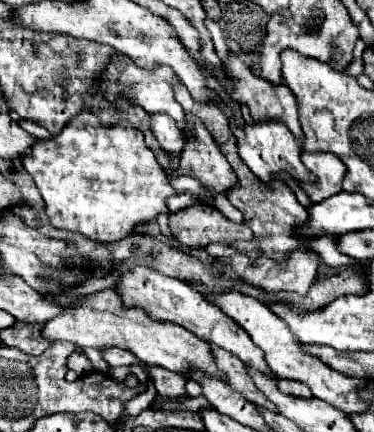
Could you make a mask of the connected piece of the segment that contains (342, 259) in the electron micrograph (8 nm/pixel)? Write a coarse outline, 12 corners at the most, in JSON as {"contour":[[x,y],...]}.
{"contour":[[334,237],[308,243],[330,267],[354,265],[334,247]]}

